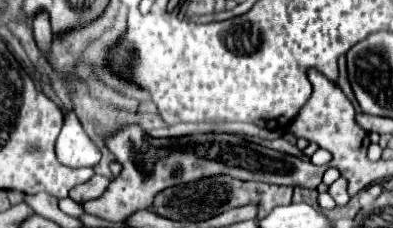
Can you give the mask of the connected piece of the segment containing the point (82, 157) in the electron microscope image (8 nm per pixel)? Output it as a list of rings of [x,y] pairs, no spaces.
[[[74,111],[64,113],[64,125],[56,141],[56,155],[62,165],[72,169],[94,167],[102,157],[96,143],[92,143],[92,139],[84,133]]]

